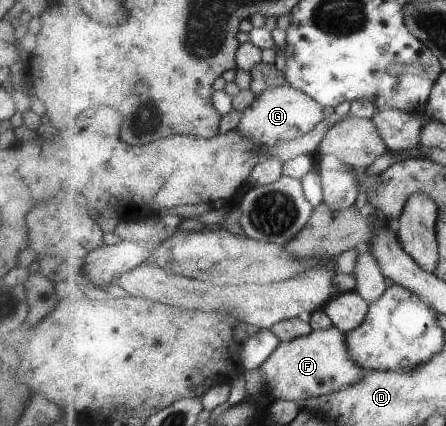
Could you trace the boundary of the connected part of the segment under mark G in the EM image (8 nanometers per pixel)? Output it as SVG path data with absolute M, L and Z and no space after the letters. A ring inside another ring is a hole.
M286 83L266 89L242 114L236 131L266 146L274 146L278 142L295 140L312 131L324 119L324 106L310 94Z

